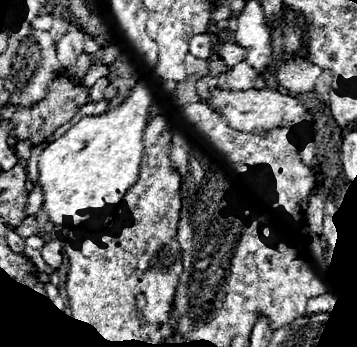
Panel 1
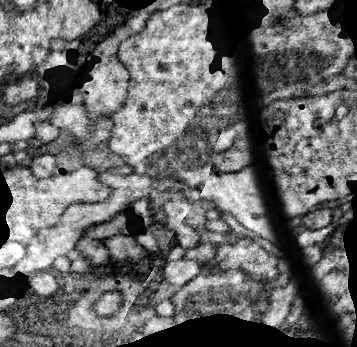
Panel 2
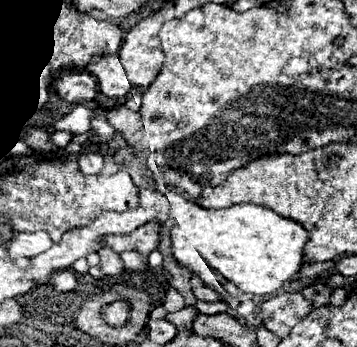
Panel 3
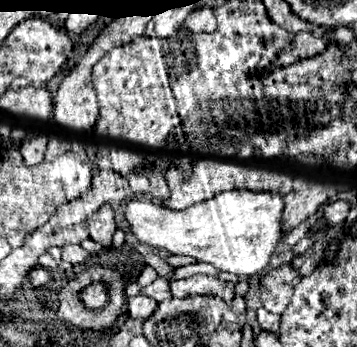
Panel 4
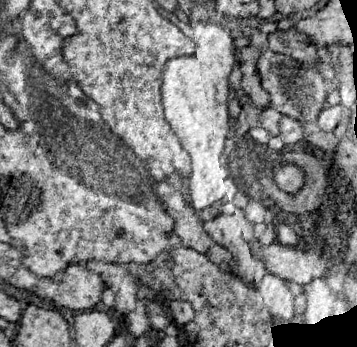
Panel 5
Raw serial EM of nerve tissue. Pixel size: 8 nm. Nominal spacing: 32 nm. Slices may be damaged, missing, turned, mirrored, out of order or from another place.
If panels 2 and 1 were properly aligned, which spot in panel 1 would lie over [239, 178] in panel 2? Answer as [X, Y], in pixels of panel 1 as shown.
[133, 132]

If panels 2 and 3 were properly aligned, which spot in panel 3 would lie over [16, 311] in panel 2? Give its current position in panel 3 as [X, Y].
[29, 301]

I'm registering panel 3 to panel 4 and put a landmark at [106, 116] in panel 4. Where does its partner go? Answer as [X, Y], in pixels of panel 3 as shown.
[168, 70]

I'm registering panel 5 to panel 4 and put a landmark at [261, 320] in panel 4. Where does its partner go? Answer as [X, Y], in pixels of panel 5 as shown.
[267, 13]

